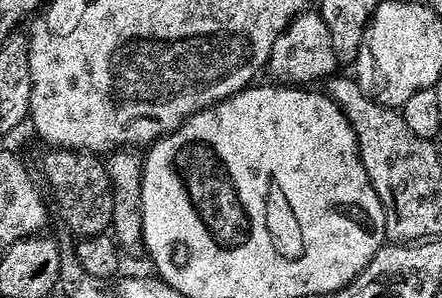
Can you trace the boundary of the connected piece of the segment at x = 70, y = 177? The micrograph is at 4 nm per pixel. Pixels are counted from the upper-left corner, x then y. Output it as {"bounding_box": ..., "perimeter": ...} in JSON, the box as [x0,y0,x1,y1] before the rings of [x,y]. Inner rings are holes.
{"bounding_box":[42,148,112,238],"perimeter":[[[49,148],[42,159],[42,171],[56,197],[69,230],[79,238],[105,234],[112,219],[112,189],[103,160],[93,152],[70,148]]]}

